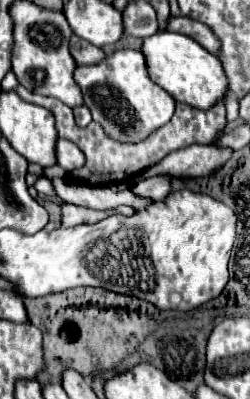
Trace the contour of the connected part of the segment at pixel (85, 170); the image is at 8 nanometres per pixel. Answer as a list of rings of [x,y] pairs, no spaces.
[[[18,86],[16,90],[26,102],[38,104],[46,110],[50,110],[56,118],[56,130],[58,136],[74,142],[86,156],[86,162],[82,168],[70,170],[68,172],[68,180],[72,182],[80,182],[80,184],[88,184],[88,186],[106,186],[106,184],[120,184],[140,172],[144,172],[146,168],[154,166],[156,162],[160,162],[164,156],[168,156],[174,150],[192,146],[192,144],[210,144],[216,138],[216,132],[222,130],[222,126],[226,124],[226,110],[224,110],[224,102],[216,102],[214,106],[210,106],[208,110],[198,110],[194,106],[186,106],[182,102],[176,102],[176,112],[172,116],[172,120],[154,130],[148,138],[140,140],[140,142],[118,142],[112,136],[108,136],[104,132],[104,128],[98,122],[90,122],[90,126],[86,128],[78,128],[72,116],[72,108],[68,108],[66,104],[62,104],[56,98],[46,98],[46,96],[38,96],[30,90],[26,90],[24,86]]]

